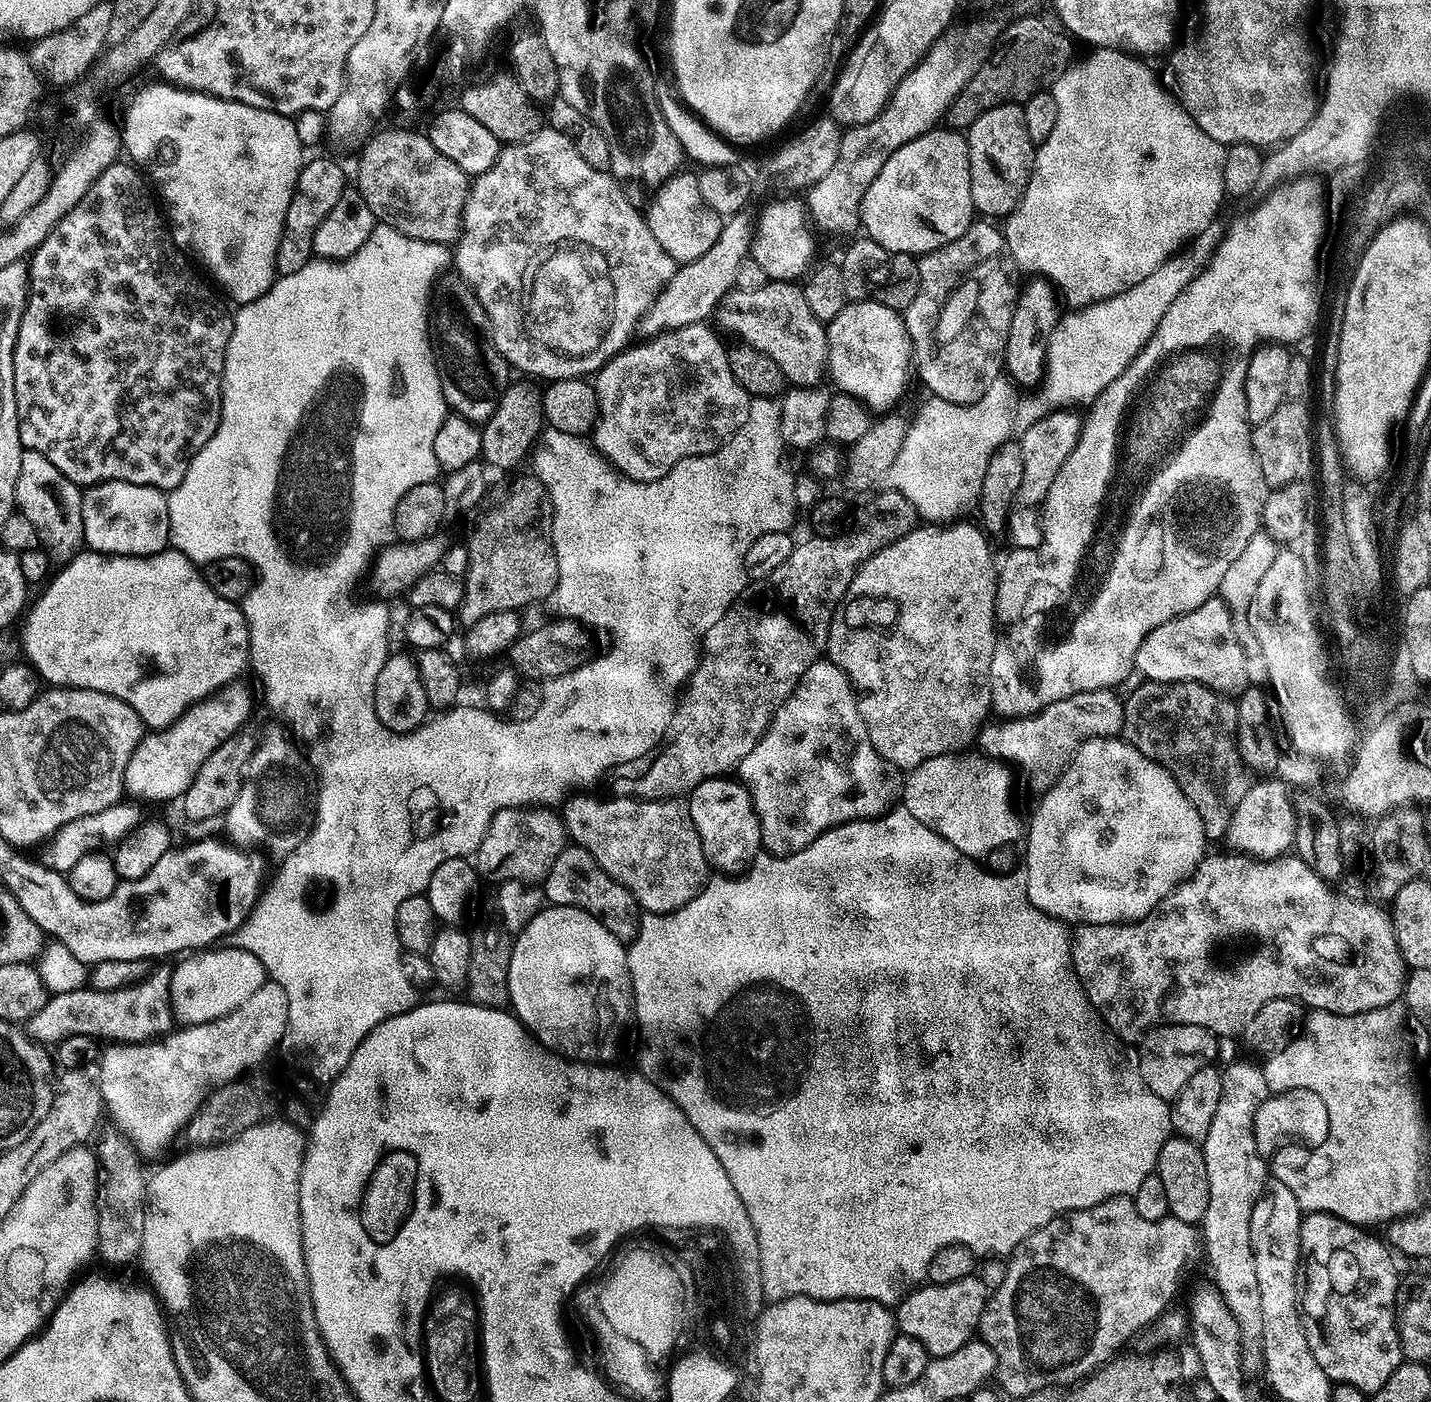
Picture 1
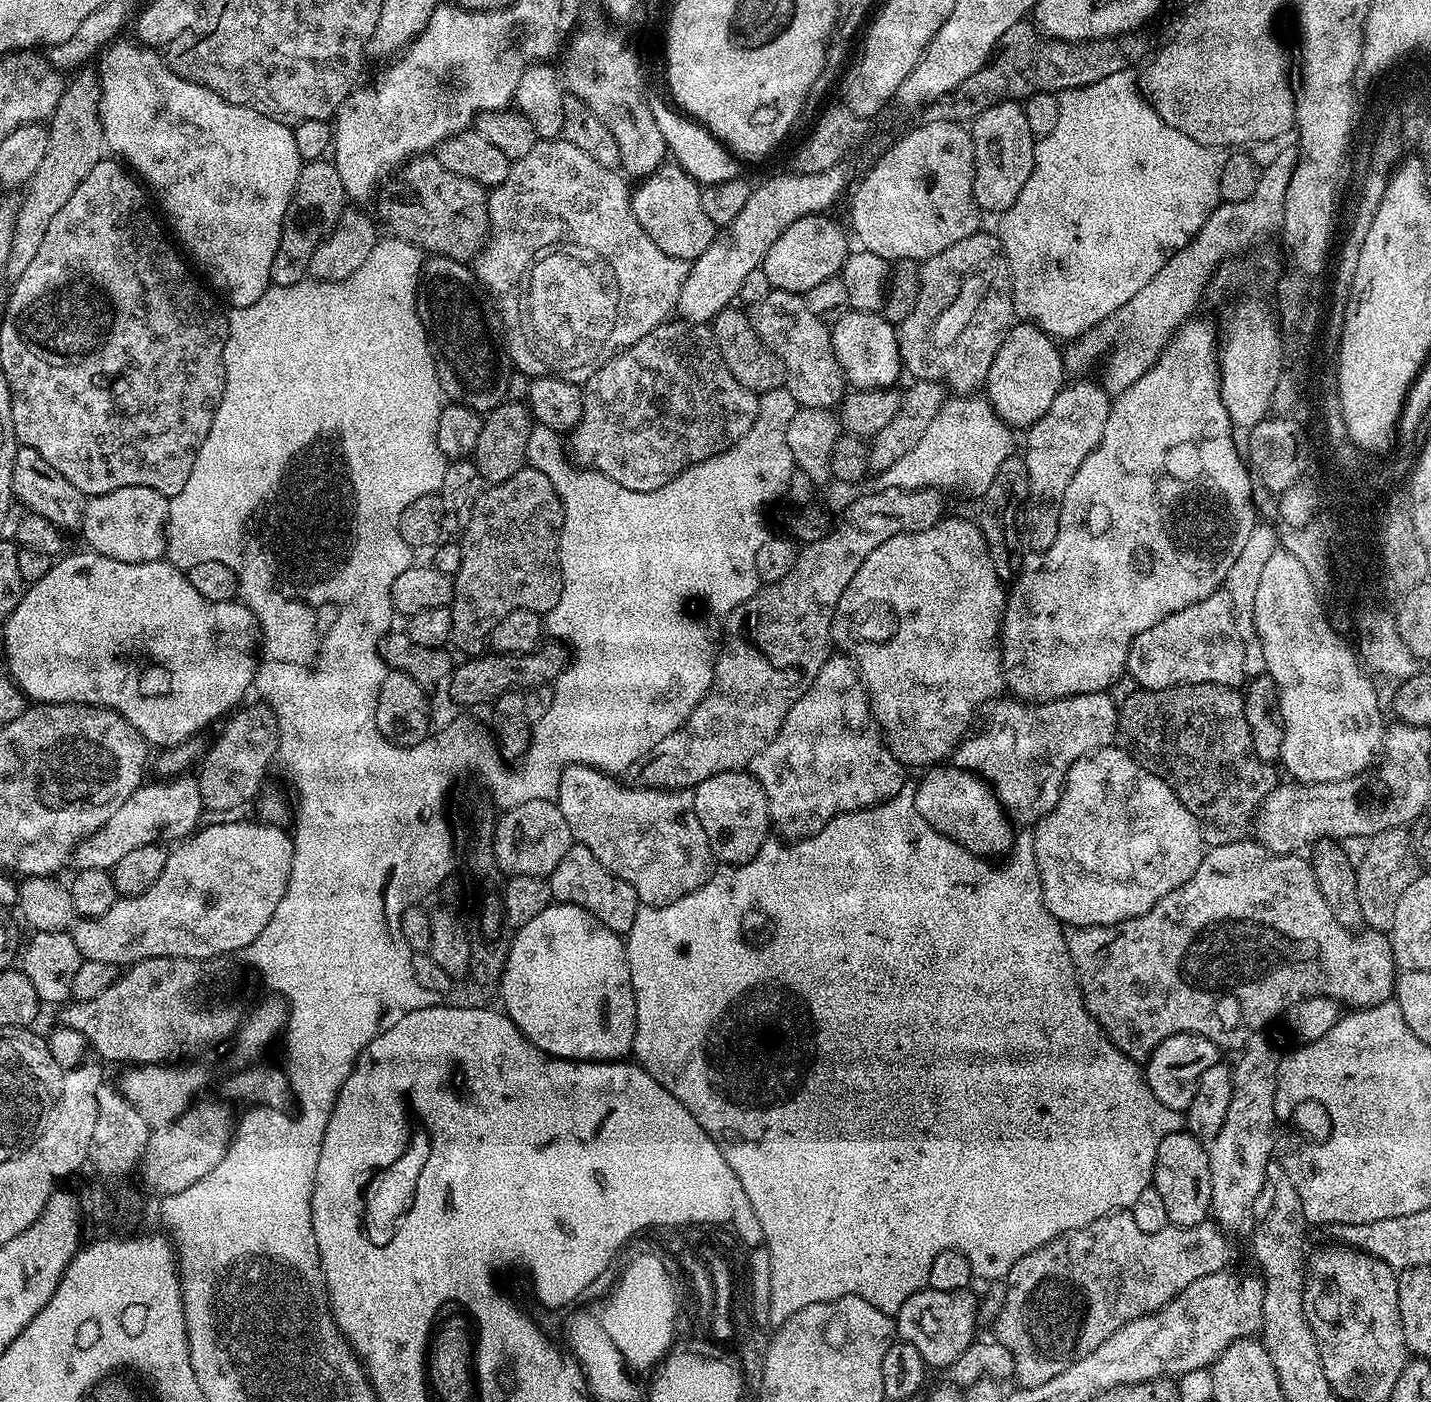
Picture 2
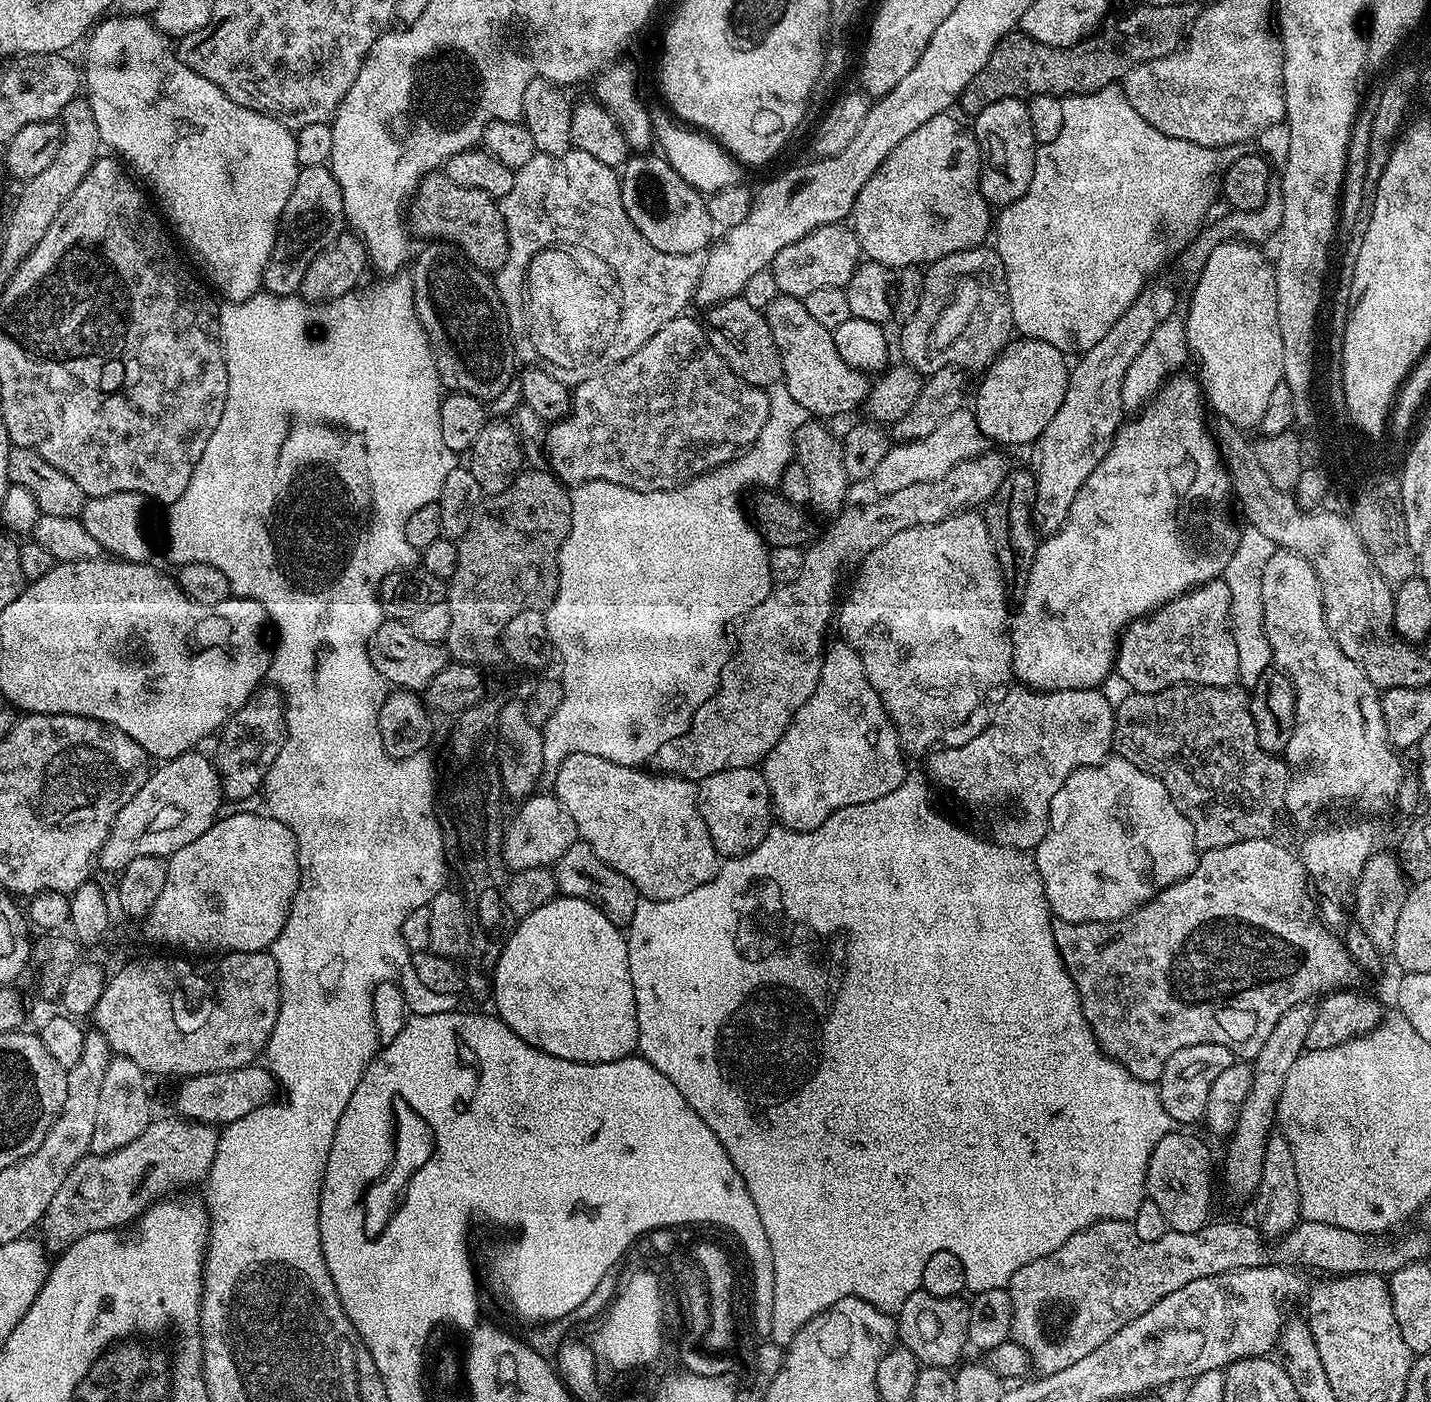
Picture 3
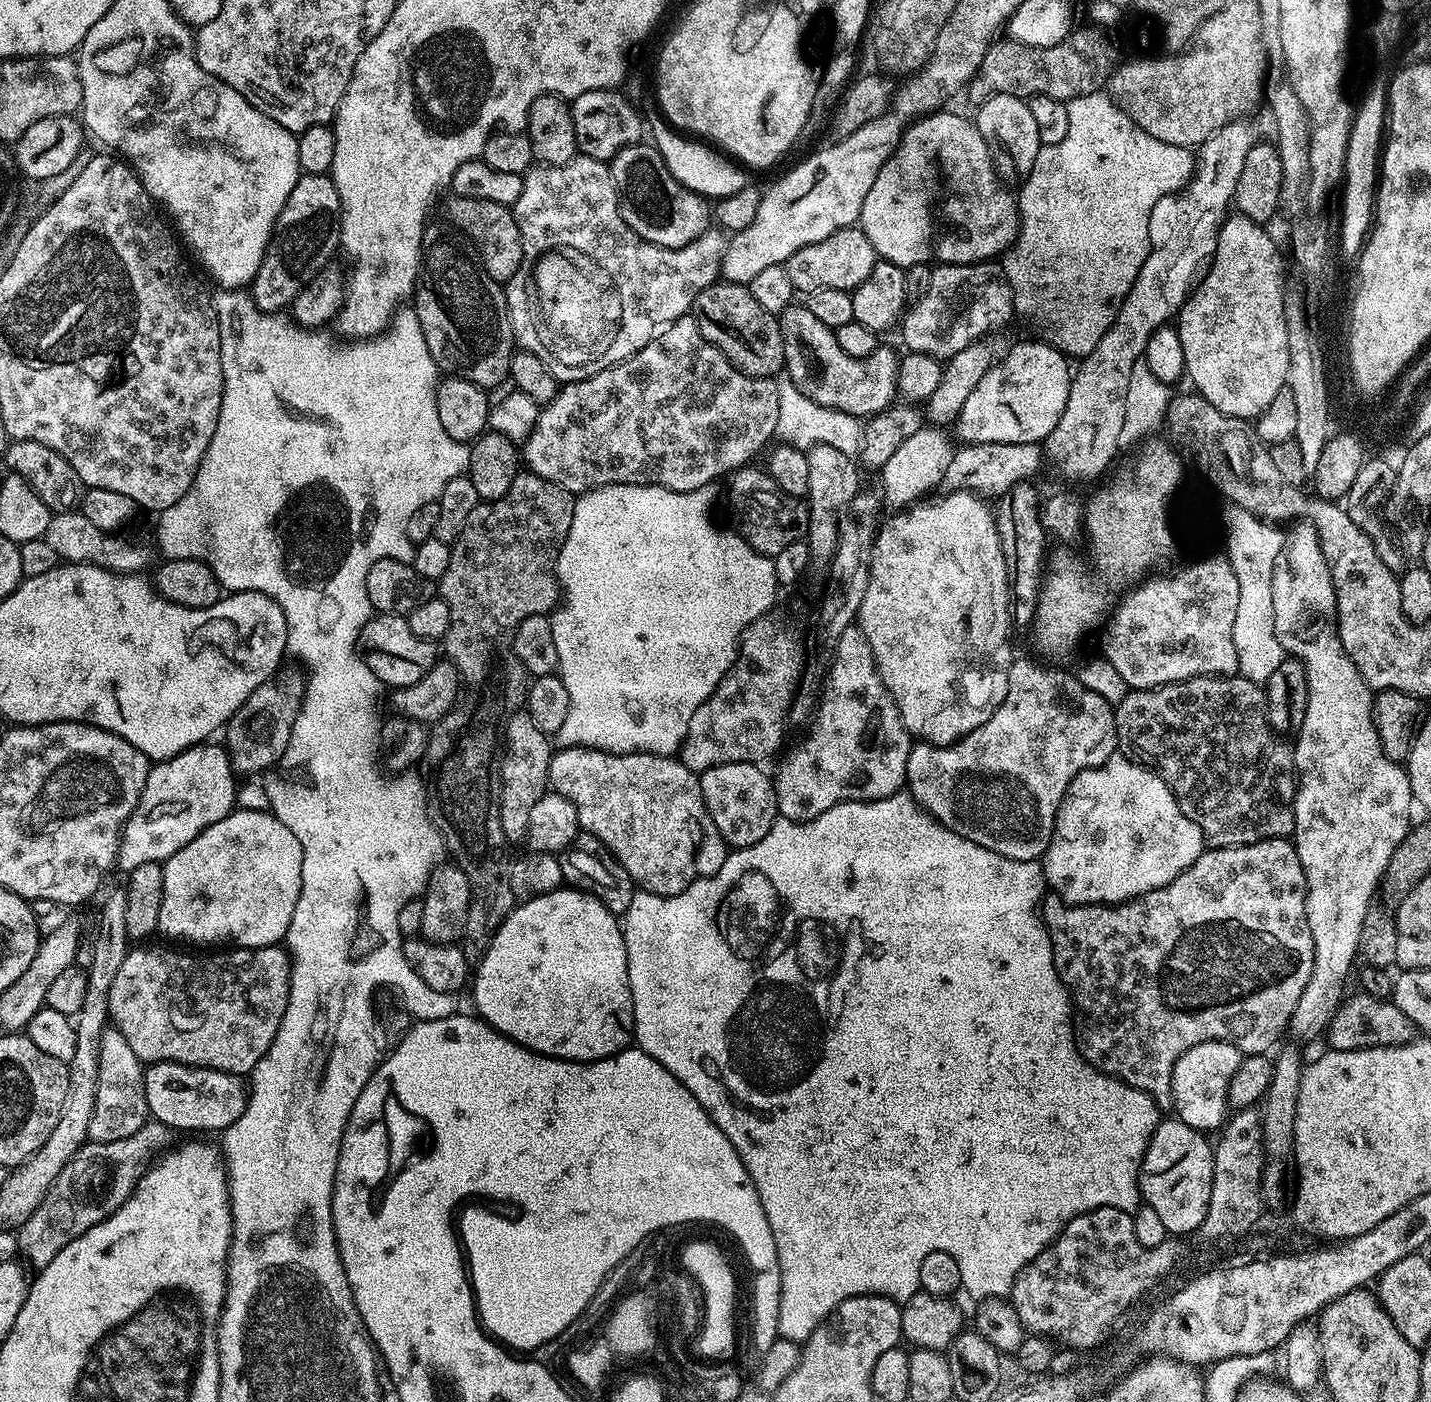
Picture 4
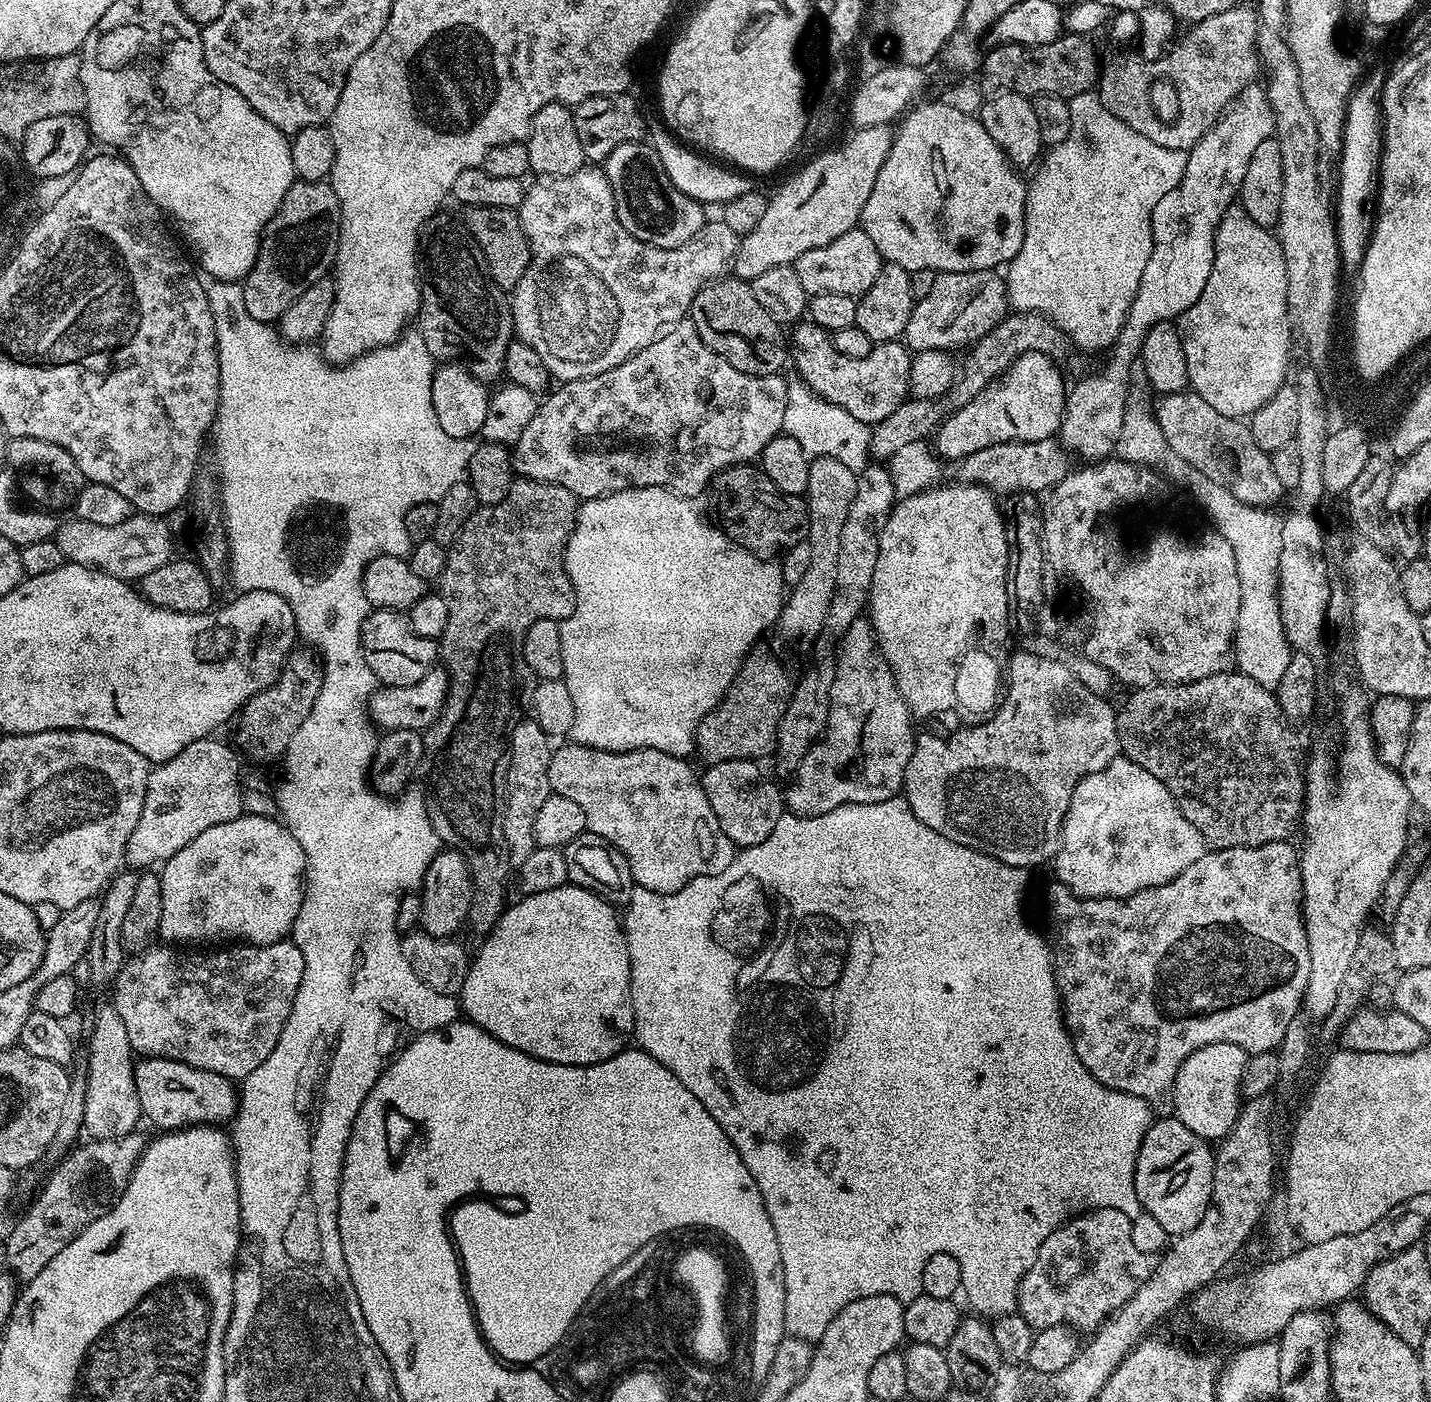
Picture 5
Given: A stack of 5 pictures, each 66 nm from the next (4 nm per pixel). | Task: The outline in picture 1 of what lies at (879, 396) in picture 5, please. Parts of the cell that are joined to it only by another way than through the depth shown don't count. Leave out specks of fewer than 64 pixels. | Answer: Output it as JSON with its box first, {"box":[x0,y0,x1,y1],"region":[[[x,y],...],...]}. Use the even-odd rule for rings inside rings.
{"box":[714,280,828,388],"region":[[[773,280],[762,290],[727,292],[714,313],[724,328],[737,332],[745,344],[762,350],[782,370],[785,381],[797,388],[814,388],[828,370],[828,330],[825,321],[814,318],[799,283]]]}

